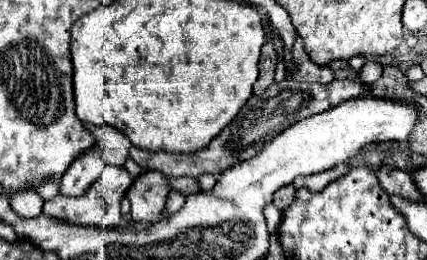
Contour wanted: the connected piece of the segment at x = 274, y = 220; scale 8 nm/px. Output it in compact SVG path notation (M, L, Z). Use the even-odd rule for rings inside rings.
M273 203L268 204L264 209L267 227L271 234L271 241L277 238L277 229L282 222L282 211L280 211Z

